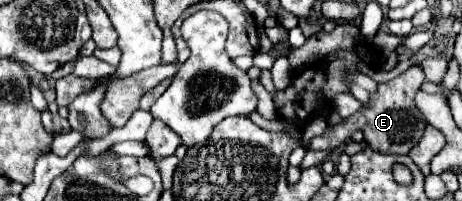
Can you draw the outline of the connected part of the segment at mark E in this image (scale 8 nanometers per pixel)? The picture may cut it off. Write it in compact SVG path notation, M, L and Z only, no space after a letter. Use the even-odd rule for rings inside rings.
M420 67L406 69L396 79L378 85L378 93L372 95L370 103L364 105L364 109L360 113L356 113L356 117L348 117L338 127L334 127L334 141L330 141L328 137L314 137L308 145L308 149L316 149L316 151L326 151L332 147L336 149L346 139L350 139L350 135L354 131L362 131L366 143L372 149L376 149L380 153L406 155L408 149L412 149L412 145L416 145L416 141L420 141L420 133L426 123L426 119L414 105L414 95L420 89L420 85L422 85L422 69Z

